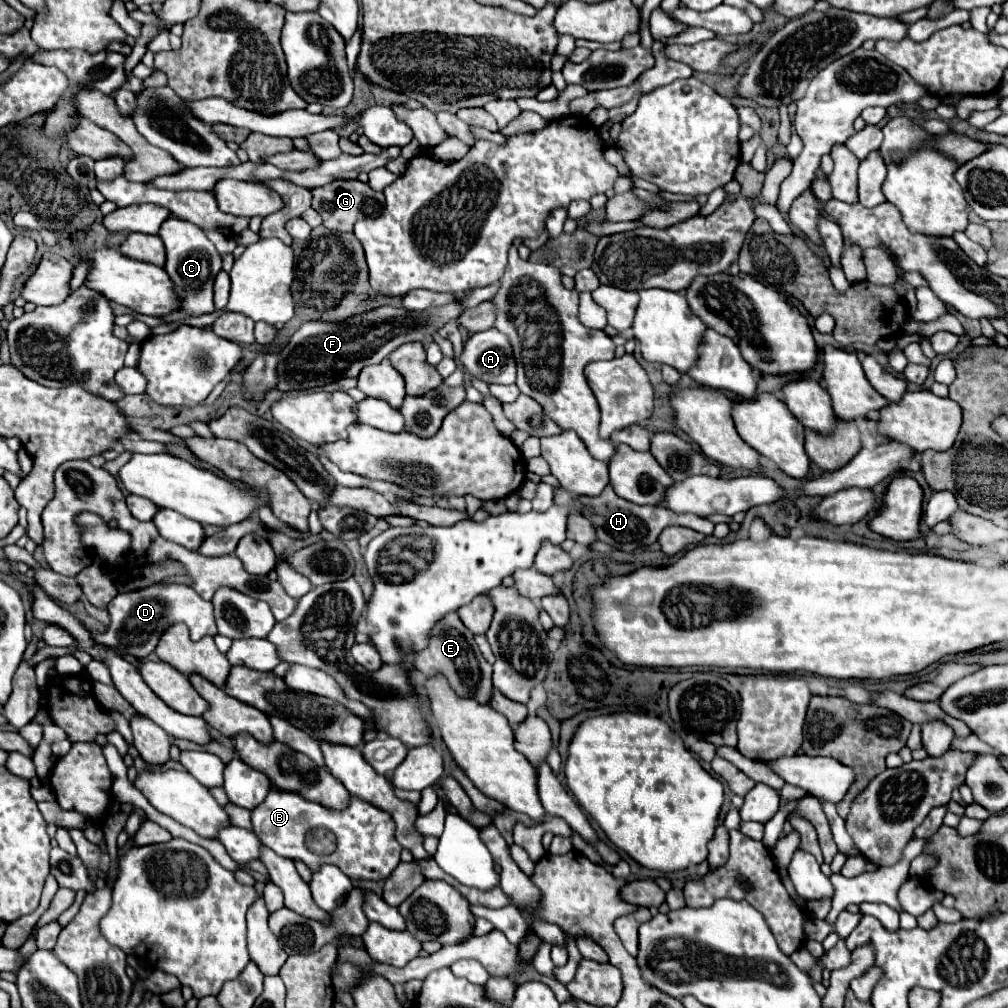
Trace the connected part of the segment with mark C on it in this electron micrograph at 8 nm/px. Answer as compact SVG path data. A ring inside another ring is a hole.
M170 217L168 221L164 221L164 225L160 227L160 239L164 241L166 247L166 265L164 271L168 273L170 281L174 283L180 307L178 311L200 317L204 313L214 313L214 301L212 301L212 285L216 275L222 269L222 259L216 251L216 247L212 245L212 241L208 241L208 237L204 235L204 231L184 219L176 219Z

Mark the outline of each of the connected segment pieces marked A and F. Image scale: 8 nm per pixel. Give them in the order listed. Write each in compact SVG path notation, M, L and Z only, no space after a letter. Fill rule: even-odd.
M496 329L470 335L458 361L468 373L488 385L512 385L516 381L516 363L510 341Z
M466 291L454 293L456 301L452 301L452 305L432 307L420 313L406 311L404 307L382 305L340 323L308 321L290 337L290 343L280 353L276 389L300 391L300 389L324 387L332 381L338 381L340 377L358 377L362 367L380 363L396 347L410 341L424 341L432 337L436 331L440 331L440 325L446 325L448 321L458 319L462 315L464 295Z

